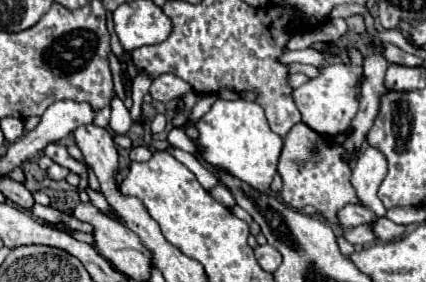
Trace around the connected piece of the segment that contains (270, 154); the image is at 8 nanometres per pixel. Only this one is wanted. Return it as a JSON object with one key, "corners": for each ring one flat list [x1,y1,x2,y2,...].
{"corners":[[218,99,212,109,196,123,200,131,200,145,204,147,202,159,218,169,226,169,234,177,246,181,250,187,258,191,268,191,272,177,278,167,278,157,282,151,284,139,276,135,266,117,264,109,254,103,254,101,228,101,228,99]]}

